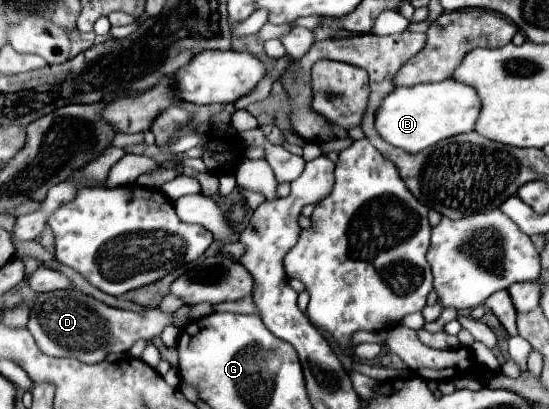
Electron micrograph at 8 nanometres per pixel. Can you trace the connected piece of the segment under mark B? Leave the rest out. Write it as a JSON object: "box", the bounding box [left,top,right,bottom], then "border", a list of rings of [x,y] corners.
{"box":[376,80,482,152],"border":[[[442,80],[416,86],[398,86],[388,94],[376,112],[376,130],[392,146],[408,152],[420,152],[440,140],[456,134],[472,132],[480,114],[482,102],[474,88],[458,80]]]}

